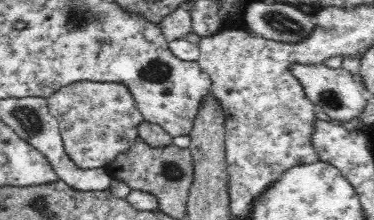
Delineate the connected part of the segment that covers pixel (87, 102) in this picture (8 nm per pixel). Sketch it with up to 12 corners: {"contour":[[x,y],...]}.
{"contour":[[83,80],[46,100],[77,167],[105,168],[144,117],[124,83]]}

